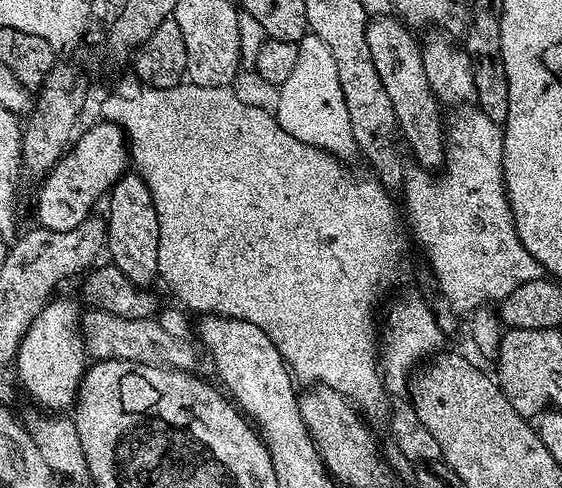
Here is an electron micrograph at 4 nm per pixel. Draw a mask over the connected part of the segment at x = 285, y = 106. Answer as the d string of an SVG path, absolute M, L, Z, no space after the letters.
M309 33L296 44L296 48L298 65L294 65L290 77L286 77L286 81L278 87L280 96L276 99L276 107L274 106L276 120L282 129L286 129L286 133L290 133L290 137L298 137L298 141L306 141L318 149L329 151L331 155L345 157L351 151L355 152L357 145L352 136L350 113L346 107L346 97L342 95L342 81L338 81L338 65L334 65L334 53L330 53L330 45L326 45L326 41L317 35Z

